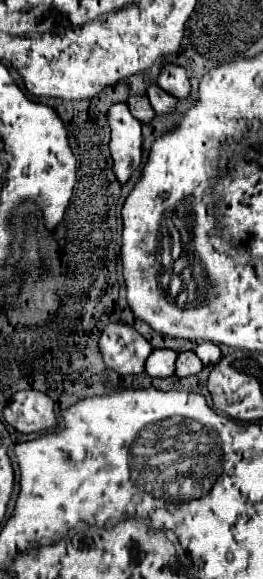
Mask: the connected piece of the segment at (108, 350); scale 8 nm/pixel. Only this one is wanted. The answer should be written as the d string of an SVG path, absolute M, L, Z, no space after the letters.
M111 323L105 327L99 339L99 349L107 367L119 375L143 373L145 361L153 351L151 343L143 335L123 323Z

